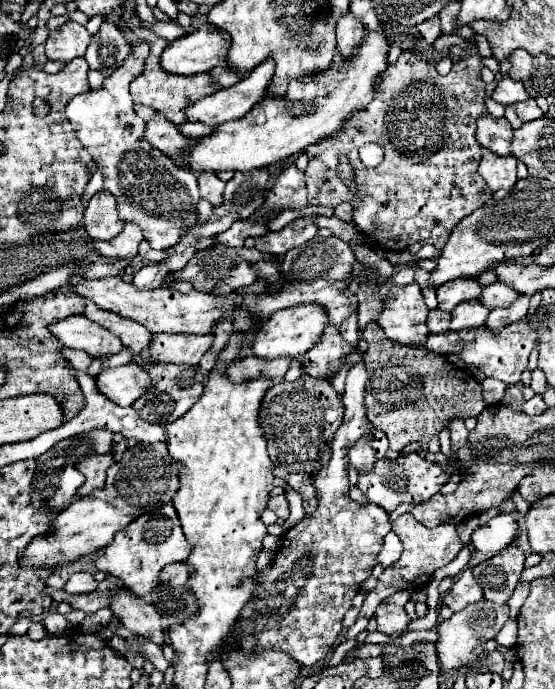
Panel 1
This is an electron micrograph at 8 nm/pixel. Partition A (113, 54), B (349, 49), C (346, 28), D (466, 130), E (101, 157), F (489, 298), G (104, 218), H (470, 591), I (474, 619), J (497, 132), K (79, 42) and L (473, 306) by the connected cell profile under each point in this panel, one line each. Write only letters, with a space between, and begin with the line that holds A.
A
B C
D
E
F
G
H
I
J
K
L

